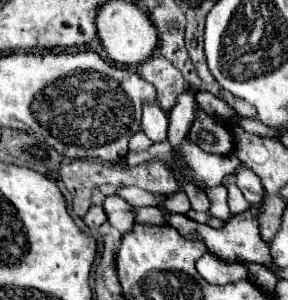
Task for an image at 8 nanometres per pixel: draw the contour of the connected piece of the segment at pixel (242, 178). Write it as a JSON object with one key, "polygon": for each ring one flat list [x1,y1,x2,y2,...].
{"polygon":[[239,168,237,174,235,174,235,182,237,182,237,188,241,190,241,194,251,202,251,204,259,204,263,200,263,186,261,186,261,180,251,174,249,168]]}

